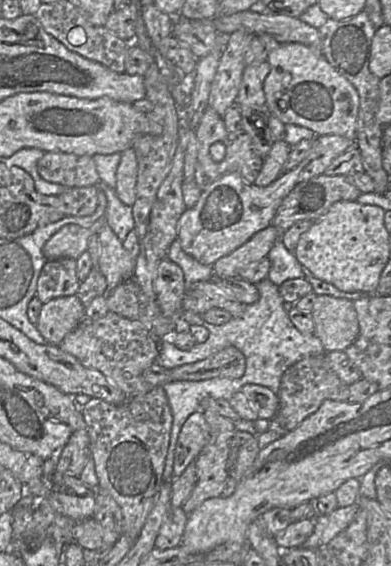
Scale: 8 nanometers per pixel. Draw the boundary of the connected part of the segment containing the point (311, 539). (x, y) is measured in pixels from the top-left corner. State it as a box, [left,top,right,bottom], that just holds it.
[302,501,359,550]

